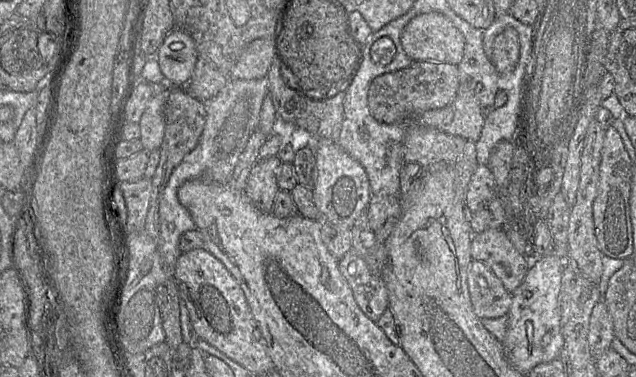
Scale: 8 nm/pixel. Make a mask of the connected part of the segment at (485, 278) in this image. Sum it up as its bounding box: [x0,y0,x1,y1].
[468,260,511,318]

